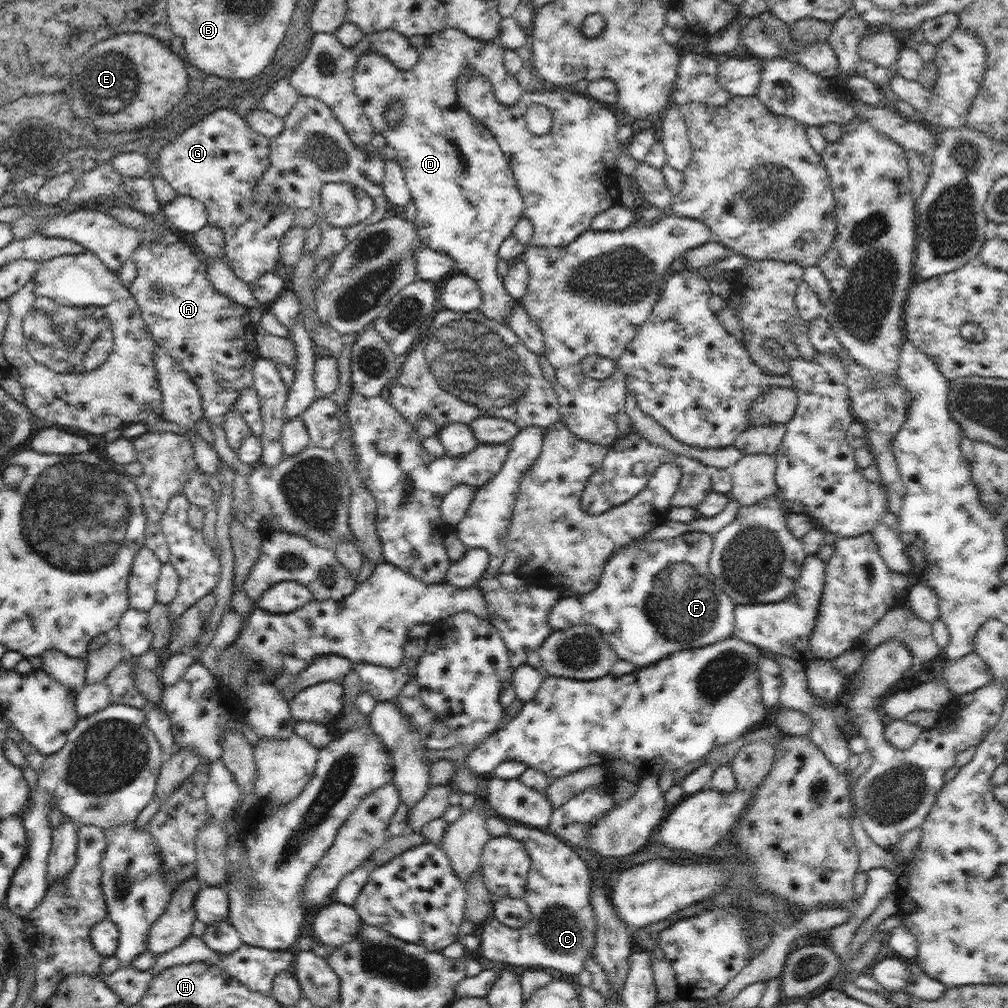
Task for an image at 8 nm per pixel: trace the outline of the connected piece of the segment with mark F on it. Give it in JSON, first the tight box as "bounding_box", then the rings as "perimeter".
{"bounding_box":[548,531,736,669],"perimeter":[[[688,531],[671,539],[646,539],[623,546],[608,559],[592,592],[560,597],[548,612],[548,626],[552,630],[562,630],[572,625],[592,624],[616,651],[618,659],[632,663],[636,669],[652,665],[680,650],[698,649],[724,641],[734,633],[736,604],[710,572],[712,549],[713,535],[702,531]]]}

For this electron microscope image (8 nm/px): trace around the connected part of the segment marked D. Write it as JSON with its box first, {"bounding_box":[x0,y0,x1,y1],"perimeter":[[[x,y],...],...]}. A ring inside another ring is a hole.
{"bounding_box":[354,16,528,324],"perimeter":[[[514,16],[501,17],[500,30],[498,31],[498,36],[495,38],[493,42],[484,42],[483,40],[479,40],[479,38],[472,38],[469,34],[466,34],[463,30],[457,28],[447,28],[438,31],[437,33],[429,34],[426,38],[426,44],[421,49],[419,61],[410,69],[410,70],[400,70],[397,66],[394,66],[392,62],[390,62],[385,56],[382,56],[378,53],[366,53],[363,57],[360,57],[357,60],[354,72],[354,88],[357,99],[359,100],[359,104],[362,105],[364,114],[368,117],[368,120],[372,123],[373,129],[375,130],[375,134],[381,135],[386,138],[387,145],[392,147],[396,151],[396,161],[402,167],[402,171],[404,172],[404,177],[406,180],[406,185],[411,192],[412,199],[414,205],[417,209],[417,216],[415,221],[413,222],[416,227],[416,232],[418,236],[423,240],[424,244],[428,247],[437,250],[438,252],[447,254],[450,258],[454,259],[455,268],[457,272],[461,272],[462,274],[474,279],[478,287],[480,288],[481,295],[483,298],[481,310],[483,313],[492,320],[496,322],[501,322],[502,324],[507,324],[507,318],[511,315],[513,308],[517,302],[515,298],[512,298],[508,292],[506,292],[506,288],[504,288],[503,279],[498,276],[497,272],[497,262],[499,261],[499,248],[501,244],[508,238],[511,234],[513,234],[513,228],[523,217],[524,212],[524,200],[522,199],[522,195],[520,194],[520,189],[518,189],[518,183],[516,183],[516,179],[514,179],[514,173],[512,173],[512,167],[510,167],[510,161],[504,155],[504,152],[500,149],[500,145],[496,141],[494,135],[492,135],[492,131],[488,130],[484,124],[480,124],[463,106],[459,103],[457,97],[457,78],[464,74],[467,71],[467,68],[471,68],[471,70],[475,70],[475,72],[479,72],[482,76],[485,76],[489,83],[491,84],[491,89],[494,93],[494,98],[500,104],[506,105],[507,107],[511,107],[515,105],[526,92],[519,83],[516,77],[513,74],[507,72],[505,64],[504,64],[504,49],[509,48],[512,50],[518,50],[525,42],[528,34],[526,30],[520,26],[520,23],[517,21],[517,18]],[[395,98],[399,98],[401,103],[403,104],[403,117],[393,126],[391,127],[387,123],[387,118],[385,117],[385,112],[387,111],[385,108],[387,106],[391,106],[391,102],[395,100]]]}

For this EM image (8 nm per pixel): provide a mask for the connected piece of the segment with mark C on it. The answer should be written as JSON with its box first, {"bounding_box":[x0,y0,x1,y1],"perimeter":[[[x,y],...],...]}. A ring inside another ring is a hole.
{"bounding_box":[477,824,596,976],"perimeter":[[[510,824],[509,835],[519,840],[531,856],[527,887],[523,900],[530,907],[531,921],[522,928],[510,928],[496,920],[487,919],[477,935],[481,940],[480,951],[484,958],[522,968],[554,968],[578,976],[584,968],[588,954],[595,949],[596,921],[589,899],[592,878],[586,861],[556,835],[522,824]]]}

